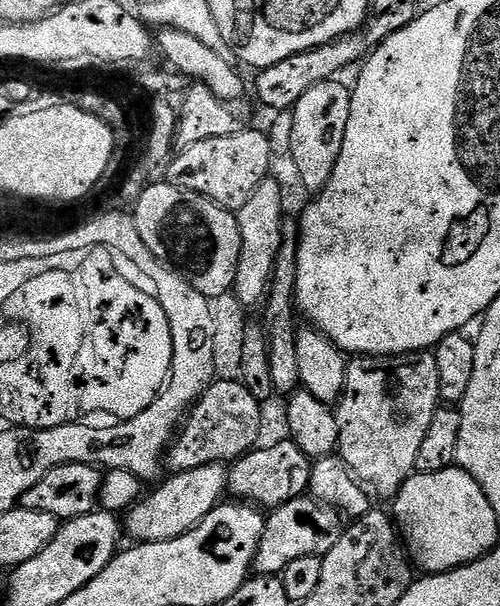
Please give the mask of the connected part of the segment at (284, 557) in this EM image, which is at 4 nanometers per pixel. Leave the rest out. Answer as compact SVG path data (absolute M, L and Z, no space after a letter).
M311 496L292 498L275 507L267 515L262 540L256 549L255 573L260 576L279 576L289 564L294 564L294 560L302 560L302 556L322 556L330 552L346 529L345 523L340 523L340 518L341 511L324 502L317 502Z

